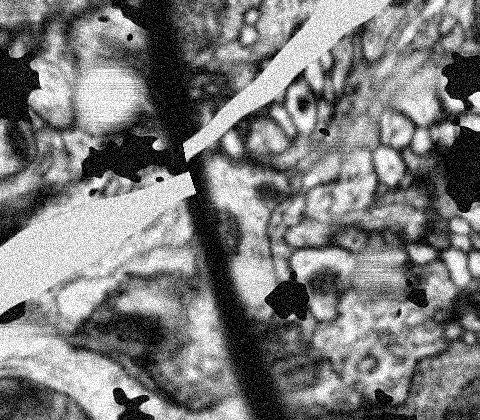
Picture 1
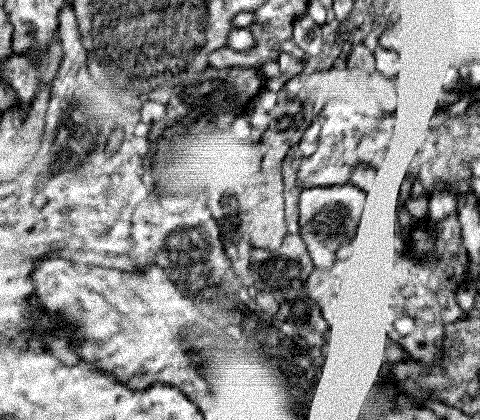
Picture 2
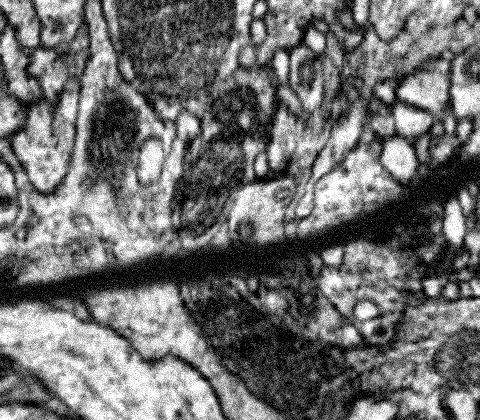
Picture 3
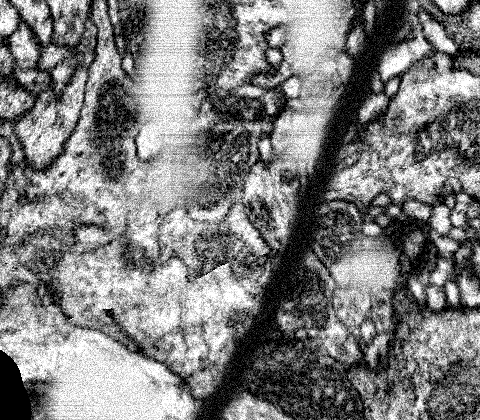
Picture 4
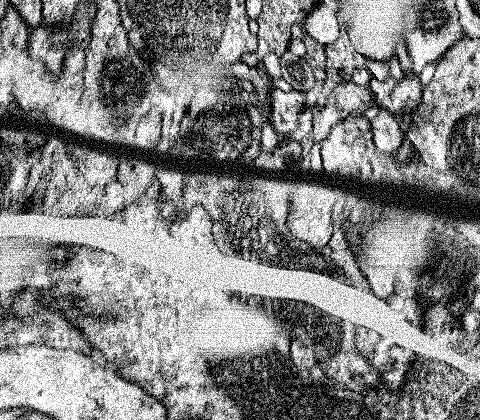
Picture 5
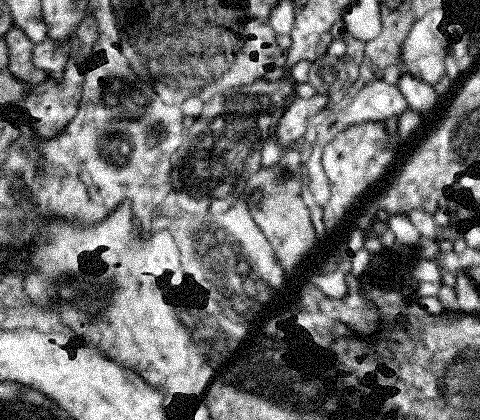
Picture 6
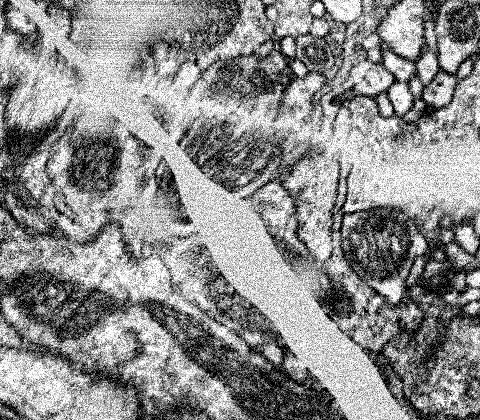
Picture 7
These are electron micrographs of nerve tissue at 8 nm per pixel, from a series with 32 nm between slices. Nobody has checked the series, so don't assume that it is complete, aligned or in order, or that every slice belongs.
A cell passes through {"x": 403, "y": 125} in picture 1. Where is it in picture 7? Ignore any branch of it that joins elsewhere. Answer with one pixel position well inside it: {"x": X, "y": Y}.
{"x": 403, "y": 70}

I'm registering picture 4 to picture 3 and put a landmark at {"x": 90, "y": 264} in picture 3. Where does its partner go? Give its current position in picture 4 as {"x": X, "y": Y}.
{"x": 82, "y": 241}

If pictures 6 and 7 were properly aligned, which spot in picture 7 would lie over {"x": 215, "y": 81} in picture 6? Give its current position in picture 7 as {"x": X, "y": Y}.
{"x": 216, "y": 45}

